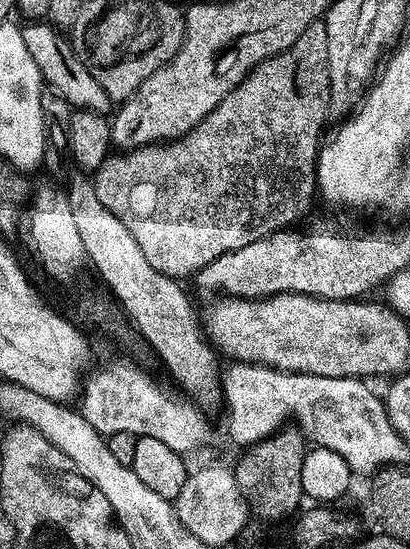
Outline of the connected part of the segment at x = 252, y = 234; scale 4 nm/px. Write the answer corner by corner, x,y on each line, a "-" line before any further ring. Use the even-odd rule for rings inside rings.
318,20
287,52
255,67
243,84
187,137
109,157
95,175
99,200
103,200
107,212
123,220
127,232
143,248
147,264
167,277
190,279
215,264
215,260
300,223
297,221
312,208
313,194
315,198
319,190
317,161
321,159
321,133
325,121
331,118
332,100
327,28
324,21
-
296,142
297,150
285,150
285,145
293,146

